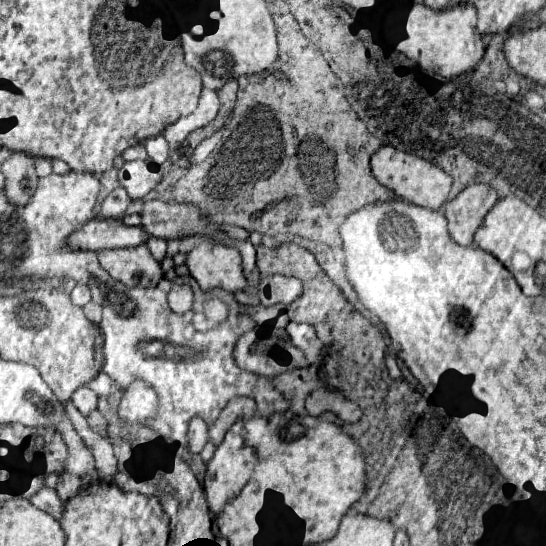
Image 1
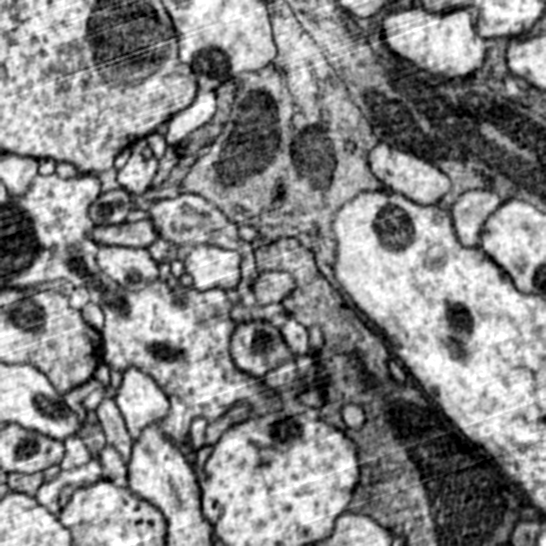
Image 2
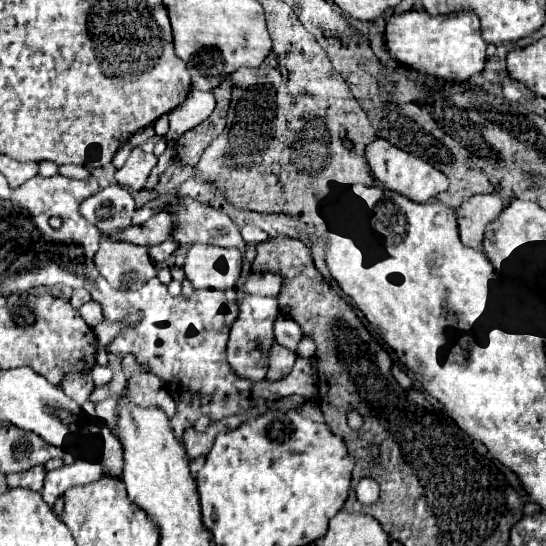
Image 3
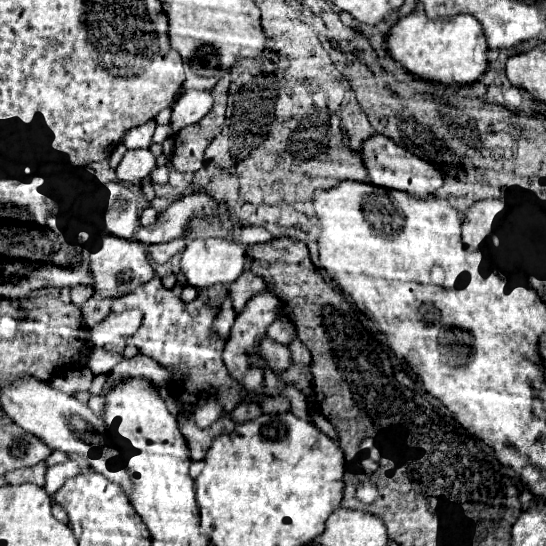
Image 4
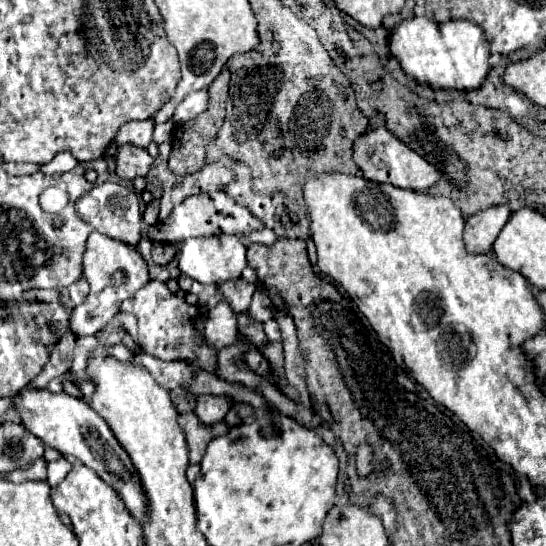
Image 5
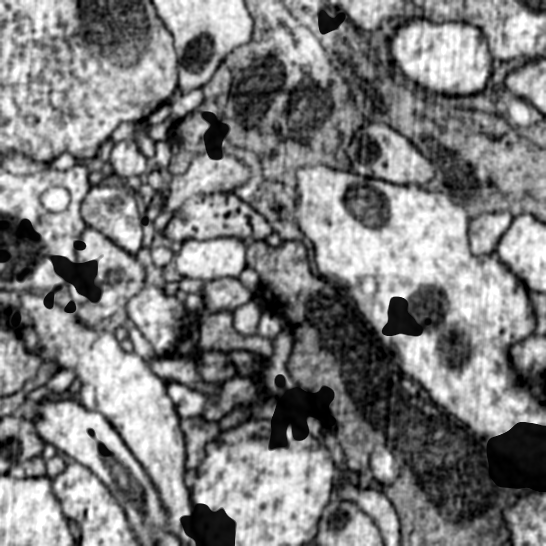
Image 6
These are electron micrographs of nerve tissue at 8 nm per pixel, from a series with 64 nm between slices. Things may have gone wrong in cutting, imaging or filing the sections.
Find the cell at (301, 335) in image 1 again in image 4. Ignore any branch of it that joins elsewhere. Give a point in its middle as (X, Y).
(282, 331)

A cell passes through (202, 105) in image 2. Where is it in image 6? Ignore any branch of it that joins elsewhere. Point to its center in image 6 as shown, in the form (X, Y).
(183, 106)

